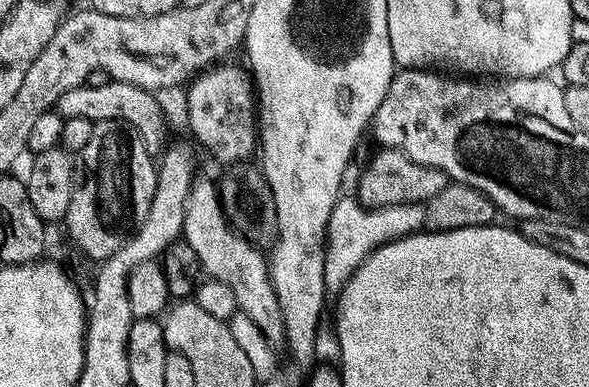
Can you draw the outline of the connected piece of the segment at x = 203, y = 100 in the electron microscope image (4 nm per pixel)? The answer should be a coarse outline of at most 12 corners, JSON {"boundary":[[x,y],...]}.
{"boundary":[[245,66],[189,84],[193,142],[218,163],[255,154],[256,92]]}

